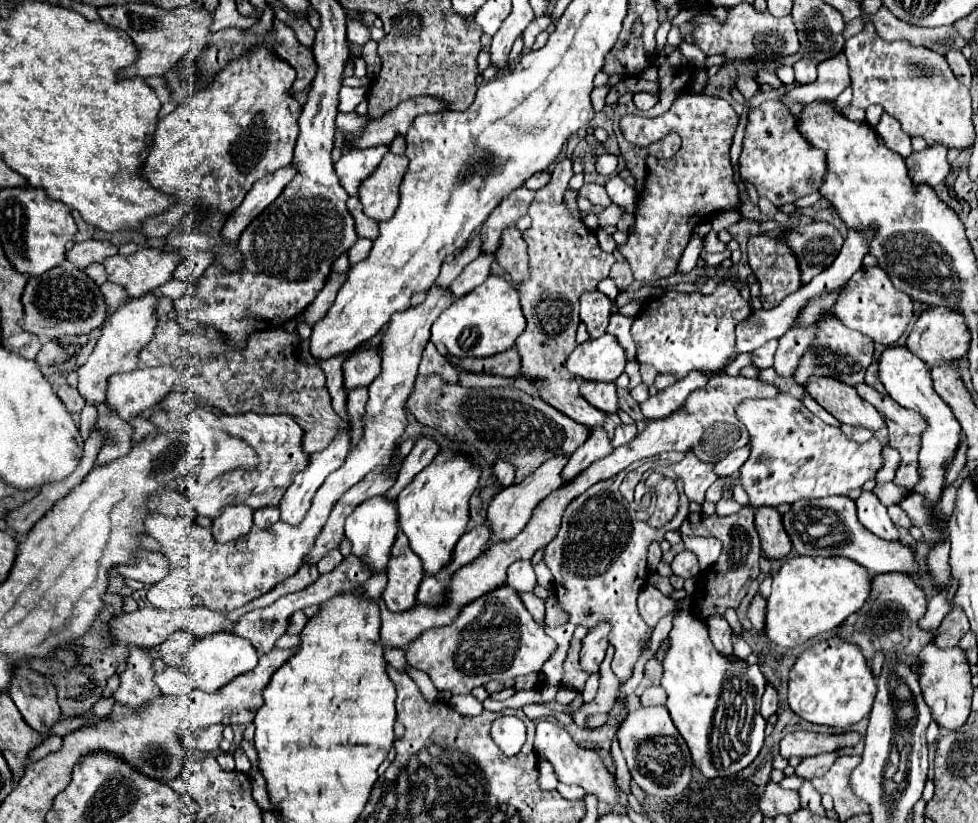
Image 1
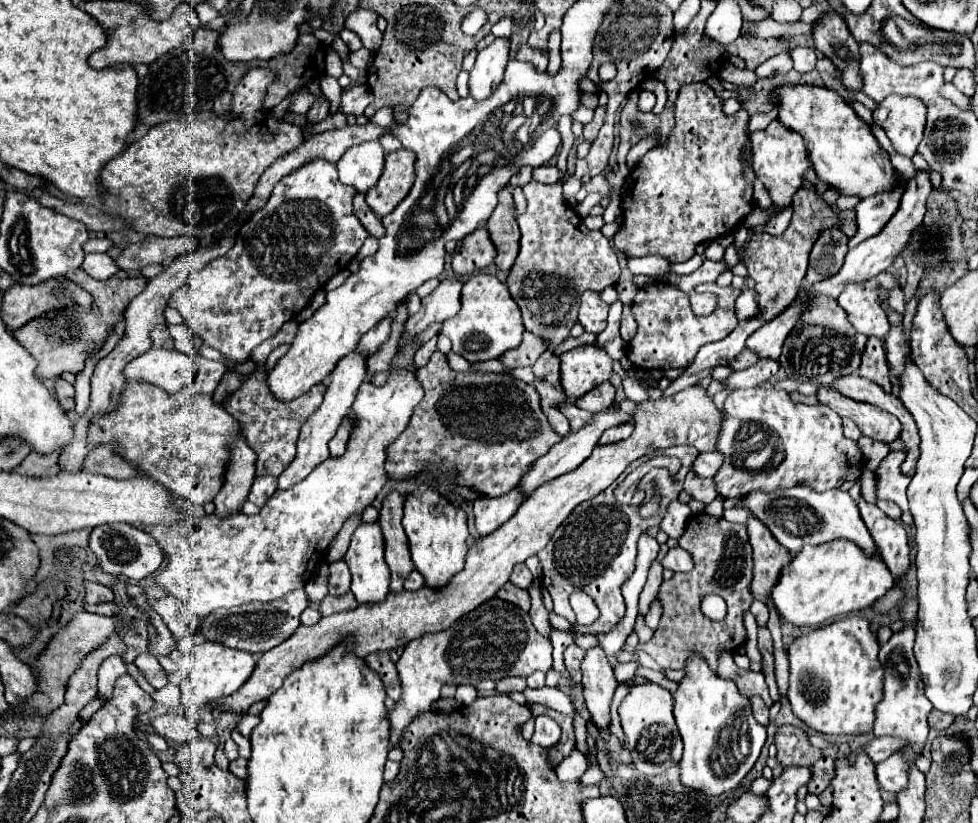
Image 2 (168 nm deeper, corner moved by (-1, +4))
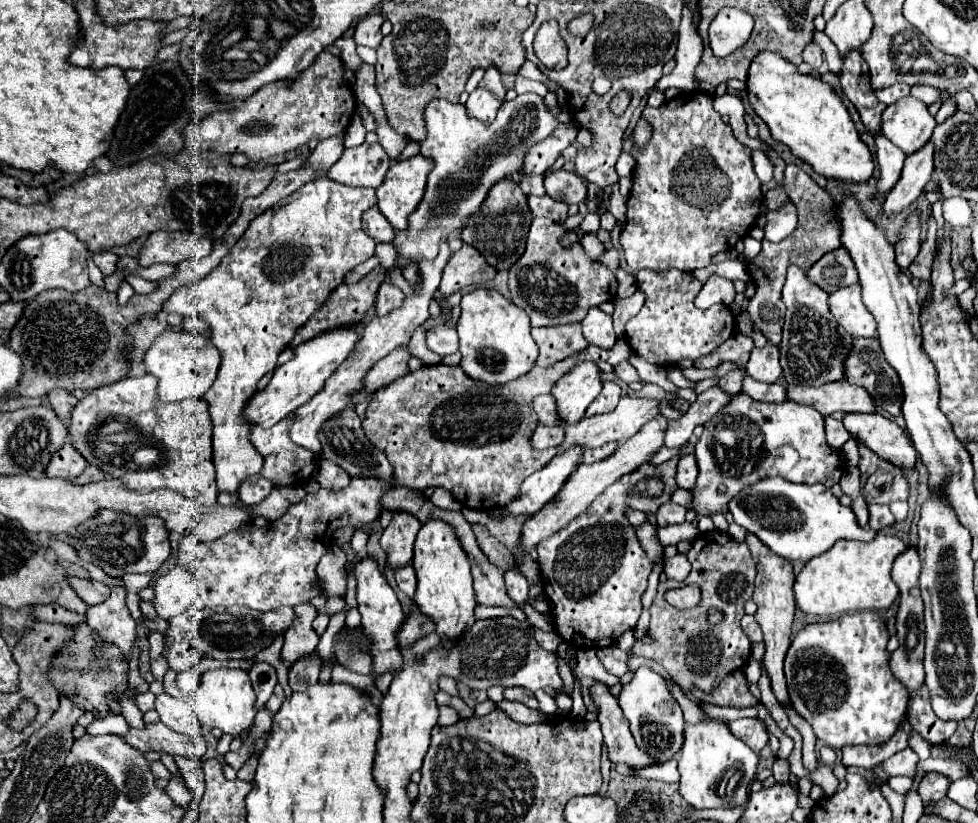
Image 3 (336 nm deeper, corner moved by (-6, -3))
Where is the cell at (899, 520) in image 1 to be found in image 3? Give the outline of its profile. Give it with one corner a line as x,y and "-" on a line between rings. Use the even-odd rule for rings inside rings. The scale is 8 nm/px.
869,505
869,527
871,529
881,531
893,523
895,523
895,519
887,505

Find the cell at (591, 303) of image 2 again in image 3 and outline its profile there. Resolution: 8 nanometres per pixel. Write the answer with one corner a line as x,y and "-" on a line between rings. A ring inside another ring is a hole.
591,307
585,315
585,319
581,321
583,327
583,335
591,345
597,345
601,349
611,349
617,341
615,333
613,333
613,321
611,315
603,313
599,307

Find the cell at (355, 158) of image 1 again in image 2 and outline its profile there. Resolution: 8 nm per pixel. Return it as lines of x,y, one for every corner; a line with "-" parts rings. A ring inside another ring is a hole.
378,140
352,146
336,162
340,182
354,186
358,192
370,190
378,182
382,168
384,168
384,150

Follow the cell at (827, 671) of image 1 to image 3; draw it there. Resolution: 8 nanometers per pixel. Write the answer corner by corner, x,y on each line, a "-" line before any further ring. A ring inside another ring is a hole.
877,613
843,615
831,623
803,627
785,657
789,699
831,749
887,741
903,719
907,693
889,669
889,633

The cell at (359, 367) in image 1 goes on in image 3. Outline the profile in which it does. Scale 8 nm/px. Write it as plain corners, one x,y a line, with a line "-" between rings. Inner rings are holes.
389,281
381,283
381,287
377,291
377,301
375,301
375,315
377,317
389,315
393,309
403,305
403,299
405,299
405,295
403,295
403,291
399,287
395,287

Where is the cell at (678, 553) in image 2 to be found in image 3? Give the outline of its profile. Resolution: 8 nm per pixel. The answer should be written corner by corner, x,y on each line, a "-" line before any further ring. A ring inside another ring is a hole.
677,553
675,557
671,559
665,559
665,565
663,565
663,571
669,579
675,579
675,581
683,581
689,573
691,573
691,563
687,561
685,555

